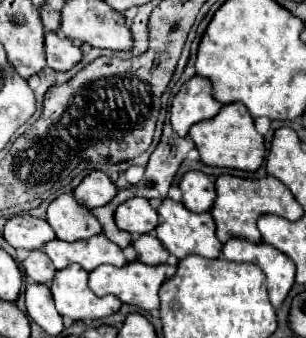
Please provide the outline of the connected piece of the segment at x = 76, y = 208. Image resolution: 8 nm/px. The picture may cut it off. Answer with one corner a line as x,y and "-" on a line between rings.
62,194
54,202
50,202
48,222
54,228
56,236
64,242
86,240
102,232
96,216
80,206
70,194

